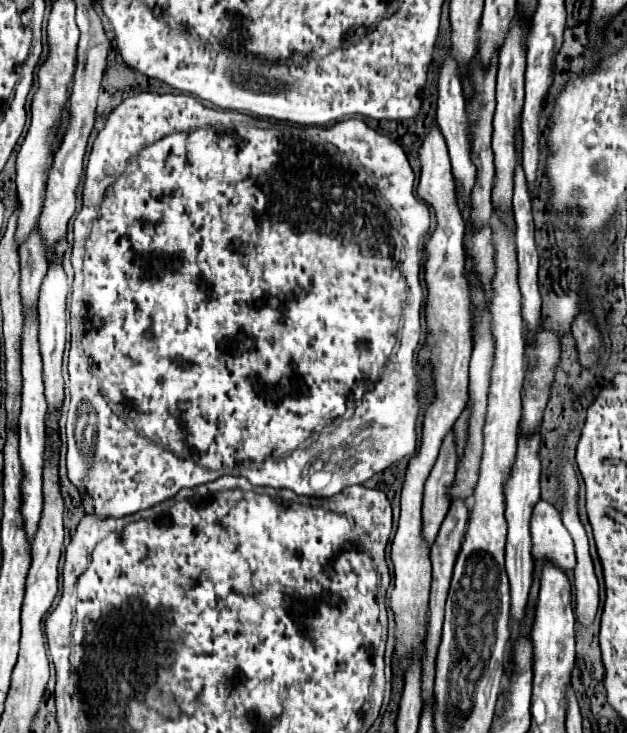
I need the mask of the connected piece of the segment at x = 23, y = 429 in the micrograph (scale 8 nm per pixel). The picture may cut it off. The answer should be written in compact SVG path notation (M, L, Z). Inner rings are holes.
M27 315L23 319L23 333L21 333L21 375L23 375L23 389L21 389L21 415L19 415L19 455L23 463L23 481L21 481L21 495L23 495L23 519L27 529L27 539L31 541L43 509L43 491L41 491L41 467L43 467L43 449L45 449L45 385L43 385L43 367L41 367L41 353L39 353L39 319L37 315Z

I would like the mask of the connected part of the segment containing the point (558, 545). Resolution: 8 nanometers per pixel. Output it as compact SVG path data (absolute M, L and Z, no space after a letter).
M539 501L531 517L531 537L533 537L533 557L541 563L551 559L563 569L575 569L575 547L569 531L561 523L559 511L547 503Z

